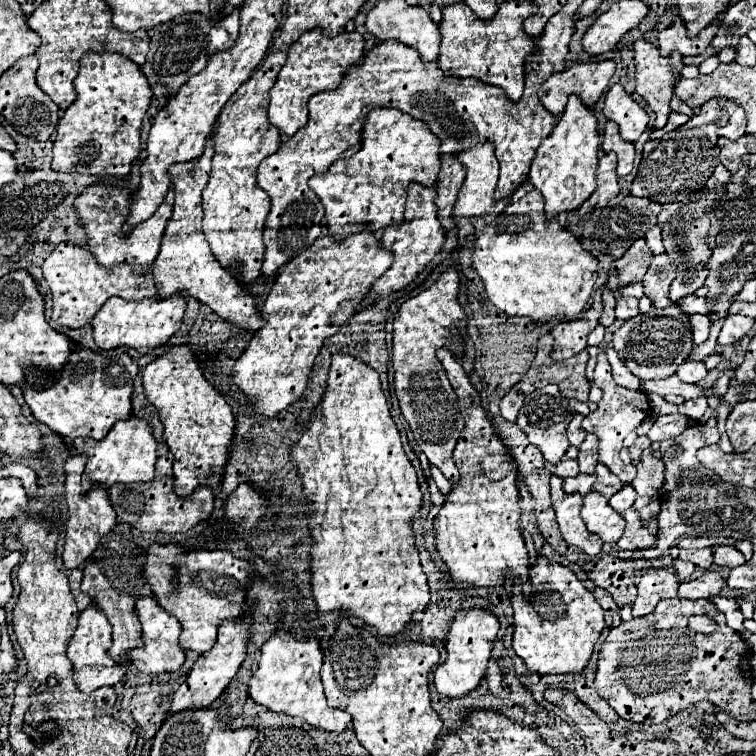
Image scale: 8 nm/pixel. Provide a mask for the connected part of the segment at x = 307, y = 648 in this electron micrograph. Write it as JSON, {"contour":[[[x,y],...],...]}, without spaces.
{"contour":[[[285,630],[275,632],[261,648],[259,670],[253,674],[249,682],[249,696],[253,702],[265,706],[271,712],[283,712],[287,716],[303,718],[307,724],[327,730],[327,732],[343,732],[351,722],[351,716],[343,710],[335,710],[327,704],[321,682],[321,666],[323,654],[315,640],[295,640],[289,638]]]}

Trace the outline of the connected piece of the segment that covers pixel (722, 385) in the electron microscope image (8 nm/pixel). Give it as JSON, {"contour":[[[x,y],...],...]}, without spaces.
{"contour":[[[729,369],[722,373],[722,377],[720,377],[715,384],[713,384],[713,391],[718,394],[724,395],[727,392],[729,387],[729,380],[731,380],[731,376],[735,373],[735,369]]]}

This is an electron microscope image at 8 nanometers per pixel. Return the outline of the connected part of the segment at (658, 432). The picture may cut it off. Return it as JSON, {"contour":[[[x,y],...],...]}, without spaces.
{"contour":[[[683,414],[657,416],[651,430],[647,432],[647,438],[651,442],[661,442],[661,440],[667,440],[667,438],[675,438],[687,428],[687,424],[689,424],[689,418],[683,416]]]}

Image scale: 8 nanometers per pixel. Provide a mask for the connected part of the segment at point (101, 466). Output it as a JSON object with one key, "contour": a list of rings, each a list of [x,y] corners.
{"contour":[[[127,418],[117,422],[103,440],[93,438],[75,438],[73,446],[79,454],[87,456],[83,486],[101,484],[109,488],[111,484],[129,484],[129,482],[147,482],[153,480],[153,466],[157,460],[157,442],[153,438],[151,426],[143,418]]]}

